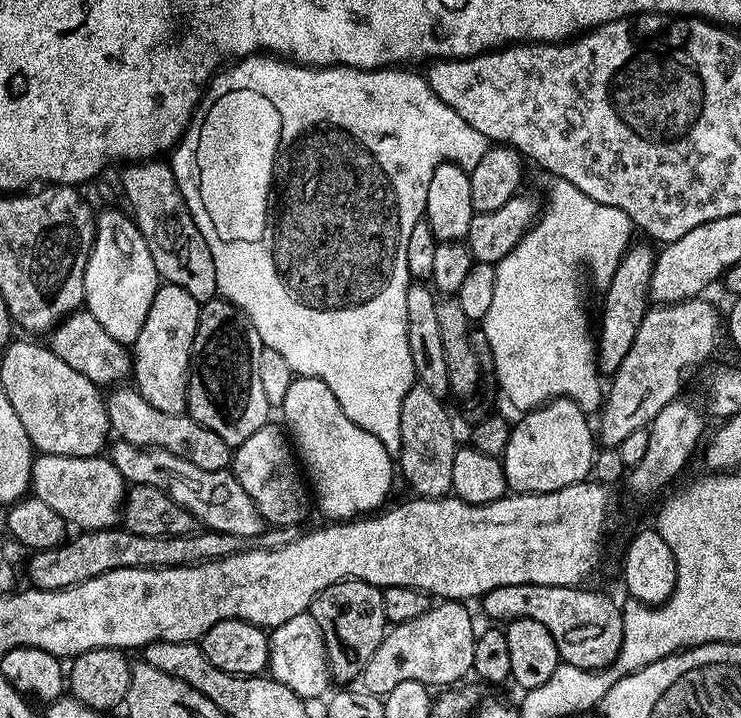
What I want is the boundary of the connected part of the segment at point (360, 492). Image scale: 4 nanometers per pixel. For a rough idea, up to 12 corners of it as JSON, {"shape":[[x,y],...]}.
{"shape":[[293,379],[283,423],[332,522],[375,513],[386,446],[321,380]]}

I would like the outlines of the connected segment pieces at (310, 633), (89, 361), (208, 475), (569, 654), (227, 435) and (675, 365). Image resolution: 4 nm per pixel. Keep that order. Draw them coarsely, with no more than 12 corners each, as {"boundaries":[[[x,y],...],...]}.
{"boundaries":[[[311,611],[271,629],[266,672],[305,702],[333,679]],[[86,310],[65,316],[46,347],[97,386],[133,375],[129,345]],[[121,439],[129,485],[162,490],[205,529],[245,538],[266,525],[231,470],[202,470]],[[498,586],[492,622],[534,618],[563,663],[609,668],[624,614],[588,586]],[[201,307],[186,412],[222,442],[270,420],[254,326]],[[708,298],[649,307],[599,443],[647,428],[715,350]]]}

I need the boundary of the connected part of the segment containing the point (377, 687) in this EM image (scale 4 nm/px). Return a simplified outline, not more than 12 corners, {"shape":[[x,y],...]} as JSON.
{"shape":[[433,603],[389,627],[362,677],[456,686],[471,673],[478,628],[463,603]]}

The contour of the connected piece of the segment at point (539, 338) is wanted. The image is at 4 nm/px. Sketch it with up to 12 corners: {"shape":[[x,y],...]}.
{"shape":[[552,178],[495,264],[482,322],[520,414],[588,396],[585,268],[608,285],[622,210]]}

